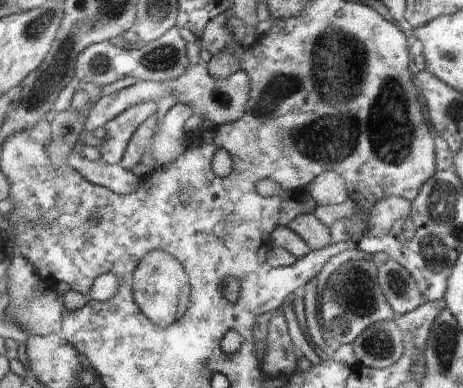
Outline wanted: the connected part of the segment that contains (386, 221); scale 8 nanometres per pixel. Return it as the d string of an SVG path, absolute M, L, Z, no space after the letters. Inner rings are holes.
M385 196L375 204L367 218L367 232L365 236L385 236L398 219L408 218L412 202L397 196Z

